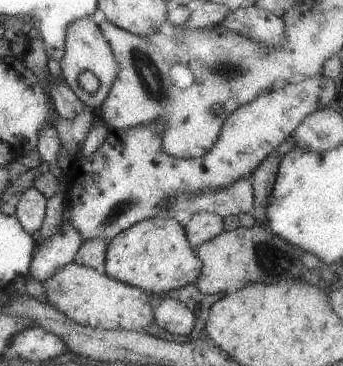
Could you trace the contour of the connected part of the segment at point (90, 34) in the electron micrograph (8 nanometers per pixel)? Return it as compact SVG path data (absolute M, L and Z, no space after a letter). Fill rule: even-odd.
M77 19L66 26L66 37L64 38L64 53L59 60L62 79L69 85L73 94L86 106L96 111L107 96L109 87L116 77L118 64L114 59L108 42L101 34L99 27L89 19ZM89 71L97 78L99 86L92 93L88 93L83 87L82 75Z

